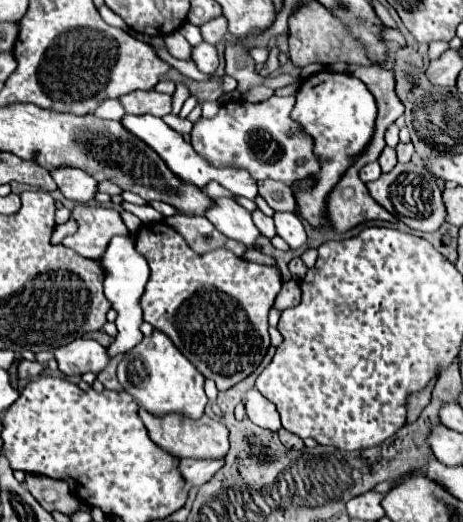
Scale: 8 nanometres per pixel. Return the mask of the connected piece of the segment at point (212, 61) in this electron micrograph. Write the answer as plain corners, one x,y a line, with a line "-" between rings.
198,43
196,47
192,47
192,63
198,67
198,71
202,71
206,75
214,73
218,67
216,49
208,43

